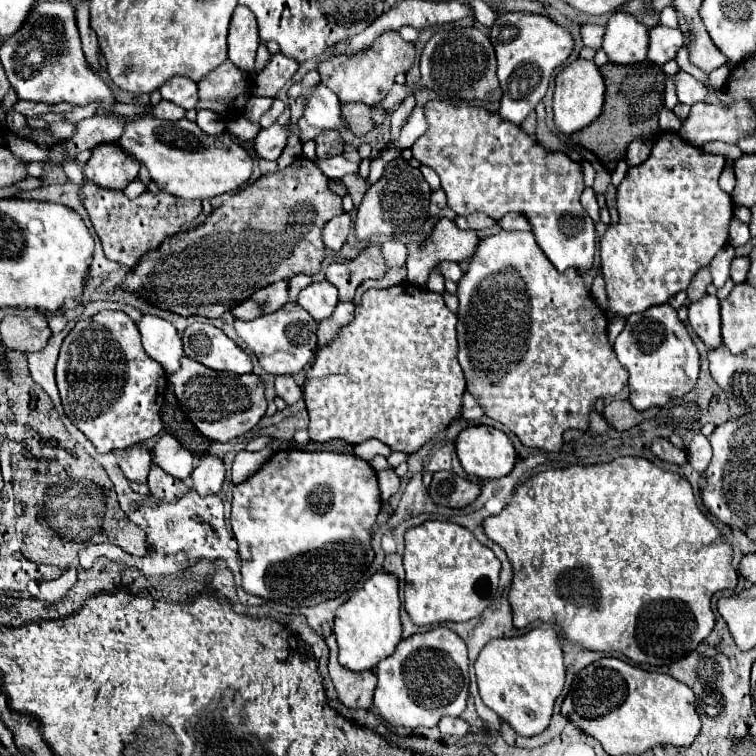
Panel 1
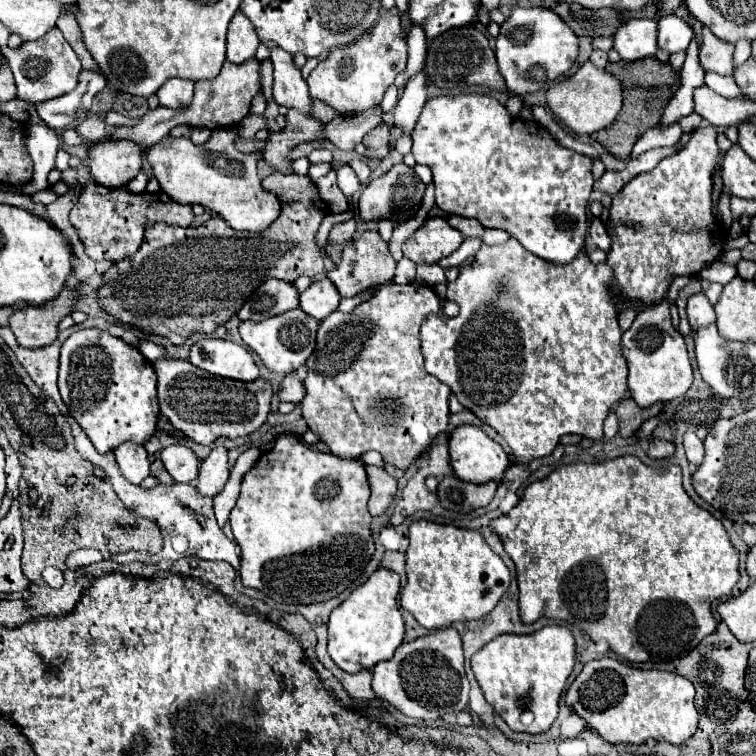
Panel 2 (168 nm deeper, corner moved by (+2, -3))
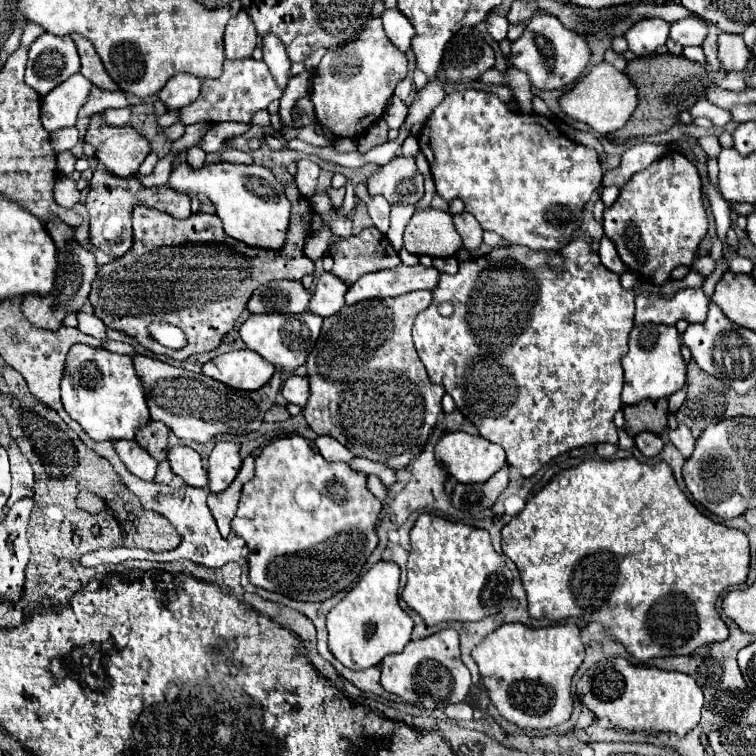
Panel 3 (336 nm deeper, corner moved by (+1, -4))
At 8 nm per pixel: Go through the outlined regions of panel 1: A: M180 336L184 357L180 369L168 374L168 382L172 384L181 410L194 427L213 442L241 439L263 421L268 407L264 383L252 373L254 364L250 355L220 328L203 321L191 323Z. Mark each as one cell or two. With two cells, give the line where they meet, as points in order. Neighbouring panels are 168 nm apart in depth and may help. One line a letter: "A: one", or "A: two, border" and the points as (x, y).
A: two, border (184, 356), (197, 360), (215, 370), (225, 370), (239, 374), (251, 373)

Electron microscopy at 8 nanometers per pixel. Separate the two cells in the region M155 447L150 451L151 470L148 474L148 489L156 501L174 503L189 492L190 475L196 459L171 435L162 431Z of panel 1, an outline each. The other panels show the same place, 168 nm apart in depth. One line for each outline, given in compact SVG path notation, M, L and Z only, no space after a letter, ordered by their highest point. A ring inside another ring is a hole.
M164 431L162 434L161 437L158 436L155 447L150 451L152 464L177 480L189 481L196 459L173 435Z
M152 464L148 474L151 498L156 498L156 501L174 503L182 499L190 488L187 481L177 480L176 477L169 476L169 473Z

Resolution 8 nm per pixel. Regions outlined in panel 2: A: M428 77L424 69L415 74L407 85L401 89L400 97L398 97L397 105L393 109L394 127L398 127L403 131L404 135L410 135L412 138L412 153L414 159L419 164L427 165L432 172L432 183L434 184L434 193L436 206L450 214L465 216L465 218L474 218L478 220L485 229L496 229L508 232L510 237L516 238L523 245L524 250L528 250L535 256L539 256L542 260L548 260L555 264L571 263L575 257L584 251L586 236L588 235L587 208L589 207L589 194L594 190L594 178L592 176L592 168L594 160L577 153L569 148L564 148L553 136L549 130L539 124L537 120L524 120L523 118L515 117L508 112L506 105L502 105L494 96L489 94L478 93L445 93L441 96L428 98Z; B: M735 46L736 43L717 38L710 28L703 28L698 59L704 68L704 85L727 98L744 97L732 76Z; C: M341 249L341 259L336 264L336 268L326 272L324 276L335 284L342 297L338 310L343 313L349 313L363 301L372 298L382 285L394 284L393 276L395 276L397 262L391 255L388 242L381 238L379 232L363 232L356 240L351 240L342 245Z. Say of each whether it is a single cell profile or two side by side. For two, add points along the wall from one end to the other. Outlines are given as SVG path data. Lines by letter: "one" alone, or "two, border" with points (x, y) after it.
A: two, border (428, 99), (423, 104), (418, 120), (414, 124), (410, 135)
B: two, border (704, 71), (710, 70), (725, 76), (731, 75)
C: two, border (392, 279), (374, 283), (354, 295), (342, 297)

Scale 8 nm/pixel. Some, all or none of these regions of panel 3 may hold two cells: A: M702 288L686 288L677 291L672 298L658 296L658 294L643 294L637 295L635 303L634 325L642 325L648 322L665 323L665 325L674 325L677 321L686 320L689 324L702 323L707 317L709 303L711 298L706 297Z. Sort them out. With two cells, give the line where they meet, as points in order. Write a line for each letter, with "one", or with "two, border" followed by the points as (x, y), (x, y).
A: one

